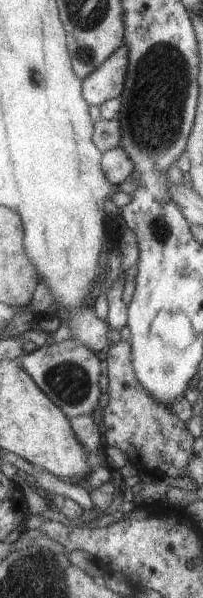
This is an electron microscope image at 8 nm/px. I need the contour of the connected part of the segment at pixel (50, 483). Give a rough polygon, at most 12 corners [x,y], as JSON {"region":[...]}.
{"region":[[34,467],[36,486],[64,495],[84,512],[94,507],[87,489]]}

